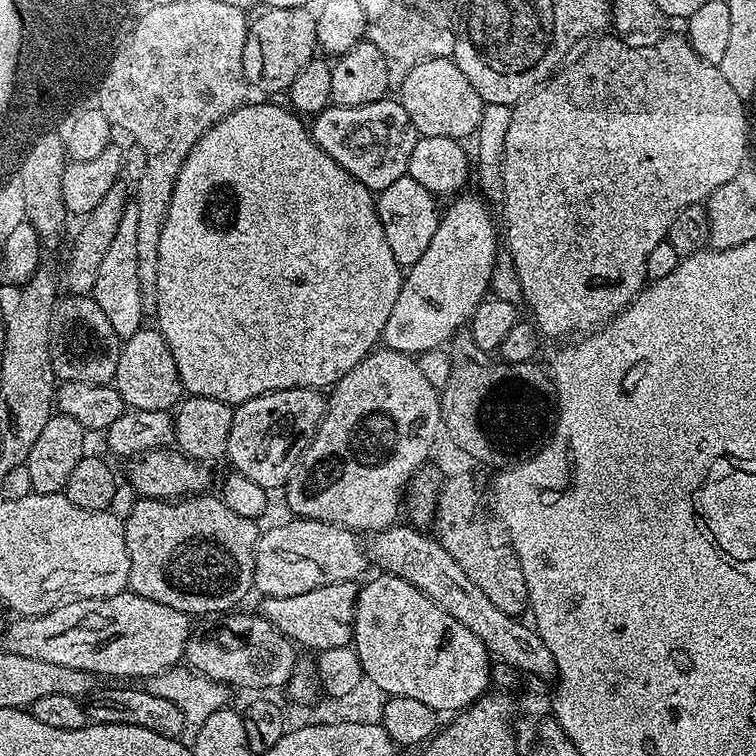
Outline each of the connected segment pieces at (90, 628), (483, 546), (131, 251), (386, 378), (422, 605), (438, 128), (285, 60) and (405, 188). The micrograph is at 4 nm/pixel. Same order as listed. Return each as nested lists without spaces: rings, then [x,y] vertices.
[[[125,590],[113,596],[93,596],[91,598],[69,598],[49,612],[43,612],[41,616],[20,616],[4,632],[3,651],[10,654],[22,654],[22,658],[38,658],[42,662],[55,662],[58,666],[70,666],[70,670],[86,670],[97,678],[103,676],[117,676],[120,682],[136,682],[141,678],[149,676],[159,676],[161,672],[167,672],[170,668],[175,668],[184,660],[184,647],[188,641],[190,631],[190,617],[187,612],[174,610],[174,606],[162,606],[162,602],[150,602],[150,598],[142,598],[137,592]]]
[[[460,472],[443,481],[436,507],[434,535],[440,544],[466,570],[466,575],[486,593],[486,598],[498,606],[498,610],[513,614],[529,611],[528,587],[522,574],[522,562],[508,541],[503,524],[490,511],[486,492],[468,472]]]
[[[134,202],[128,203],[122,210],[122,220],[118,222],[118,230],[102,258],[102,266],[98,266],[98,278],[90,296],[106,314],[114,334],[127,338],[140,331],[145,317],[138,284],[138,206]]]
[[[380,346],[368,353],[350,374],[346,374],[331,389],[326,400],[324,417],[320,420],[318,430],[310,442],[310,446],[304,451],[304,457],[300,459],[300,466],[292,473],[286,485],[288,492],[288,508],[293,517],[302,520],[321,520],[327,524],[338,524],[342,528],[351,528],[357,533],[375,534],[381,528],[391,528],[397,523],[402,512],[402,497],[407,489],[408,481],[419,468],[425,467],[428,455],[432,452],[432,447],[436,444],[436,435],[441,435],[442,421],[440,419],[440,392],[434,386],[430,386],[430,381],[418,370],[415,359],[409,353],[395,352],[391,346]]]
[[[376,575],[380,576],[374,577],[368,585],[363,585],[360,588],[360,596],[356,600],[356,617],[352,627],[352,639],[356,657],[360,659],[361,673],[368,676],[384,692],[385,697],[401,696],[402,698],[415,698],[418,702],[430,706],[437,714],[444,714],[444,712],[448,712],[447,714],[459,714],[463,712],[469,704],[473,704],[475,700],[479,700],[481,696],[485,695],[492,684],[493,661],[488,655],[486,646],[480,641],[478,634],[470,634],[470,630],[466,630],[466,626],[462,626],[462,622],[458,622],[458,618],[450,618],[450,614],[446,614],[446,610],[442,610],[442,606],[430,602],[430,598],[426,598],[426,594],[422,594],[414,586],[410,586],[410,582],[406,582],[397,576]]]
[[[443,56],[430,58],[410,74],[398,85],[398,99],[406,114],[410,114],[410,122],[415,126],[420,136],[433,136],[434,138],[454,138],[461,142],[475,137],[478,126],[482,122],[484,100],[470,86],[470,78],[458,70],[455,60]]]
[[[268,8],[248,25],[248,37],[242,50],[242,70],[253,89],[260,92],[287,93],[290,82],[306,62],[318,52],[316,18],[308,8]]]
[[[408,175],[398,178],[398,182],[386,186],[386,190],[376,196],[376,213],[382,222],[382,230],[386,230],[386,243],[401,269],[411,268],[422,254],[426,254],[426,246],[430,246],[430,238],[434,238],[434,230],[440,225],[442,212],[439,207],[436,209],[436,204],[437,197],[426,190],[422,182],[414,182]]]

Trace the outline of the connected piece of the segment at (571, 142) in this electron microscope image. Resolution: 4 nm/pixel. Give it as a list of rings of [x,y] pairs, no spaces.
[[[604,34],[588,46],[576,61],[565,63],[552,79],[535,88],[512,108],[510,131],[506,133],[502,236],[508,239],[508,252],[512,255],[510,264],[520,286],[520,296],[528,299],[532,307],[531,319],[545,337],[568,336],[571,332],[587,334],[613,320],[644,289],[646,257],[658,242],[665,240],[670,222],[674,222],[683,208],[707,201],[722,182],[730,182],[730,178],[745,167],[744,155],[750,142],[749,119],[741,113],[734,86],[716,71],[716,65],[702,59],[683,35],[665,34],[647,48],[631,48],[619,36]]]

